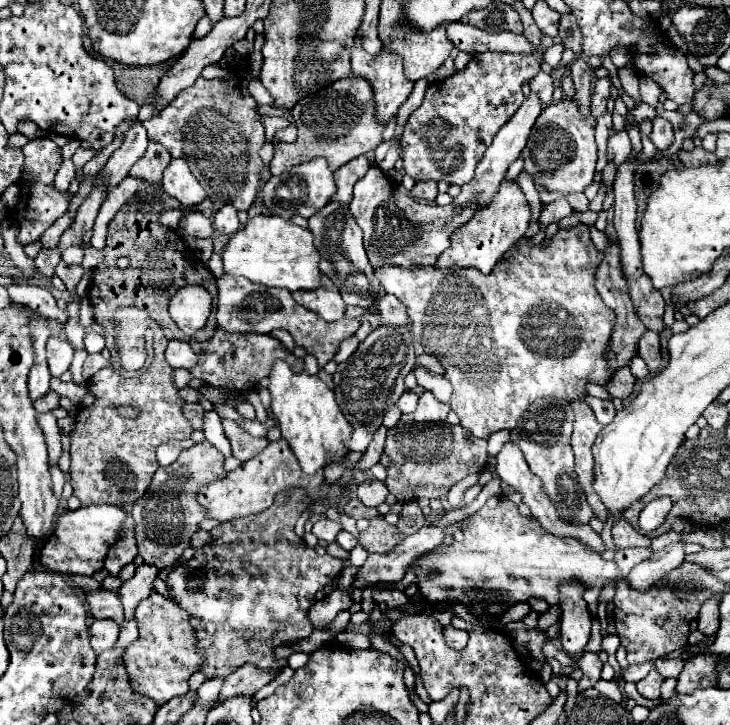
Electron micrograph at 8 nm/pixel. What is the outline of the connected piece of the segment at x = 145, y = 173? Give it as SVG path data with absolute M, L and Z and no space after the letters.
M152 142L144 154L144 158L140 158L132 170L130 176L132 178L140 178L152 184L160 184L162 182L162 172L164 168L170 164L172 156L168 154L168 150L156 142Z

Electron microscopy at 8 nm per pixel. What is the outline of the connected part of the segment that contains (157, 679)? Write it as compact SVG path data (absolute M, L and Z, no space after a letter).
M158 592L148 596L136 606L134 618L138 622L140 636L124 652L126 672L136 692L156 702L166 704L172 696L188 694L188 678L200 670L204 654L196 646L196 632L190 624L190 614L174 600L166 600Z

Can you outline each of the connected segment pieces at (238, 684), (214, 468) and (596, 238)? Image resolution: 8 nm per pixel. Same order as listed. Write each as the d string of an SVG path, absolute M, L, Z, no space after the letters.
M240 666L238 670L234 670L226 682L224 688L220 692L220 698L216 704L224 702L230 696L240 696L240 694L248 694L254 696L256 690L260 690L264 684L268 684L274 676L272 670L262 670L262 668L254 668L254 666Z
M210 442L194 444L192 448L184 450L174 464L168 468L158 468L150 488L132 506L132 518L134 518L134 534L138 542L138 552L144 558L146 564L152 564L152 554L156 552L162 562L172 564L178 554L188 548L192 534L198 530L198 524L206 520L204 508L200 508L200 502L196 500L198 488L220 480L226 476L224 470L224 456L220 450L216 450Z
M596 226L590 228L590 238L592 238L596 250L600 250L600 252L606 252L606 250L608 250L608 244L610 244L610 242L608 242L606 234L600 232L600 230L596 230Z

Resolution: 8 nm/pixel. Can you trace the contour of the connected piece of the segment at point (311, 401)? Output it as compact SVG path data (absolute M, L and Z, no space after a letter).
M274 360L268 378L268 390L272 394L272 414L282 428L282 438L288 440L302 470L306 474L314 474L328 462L344 456L344 442L352 436L352 426L342 416L334 392L318 376L312 376L304 370L292 372L284 360Z

